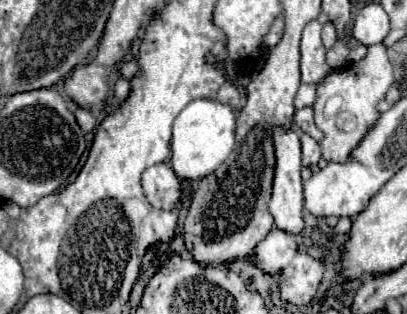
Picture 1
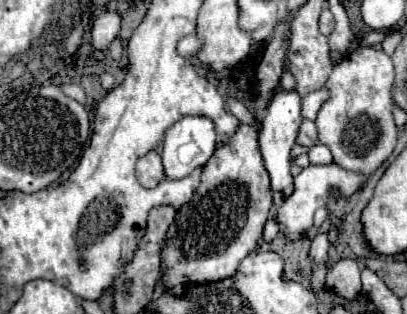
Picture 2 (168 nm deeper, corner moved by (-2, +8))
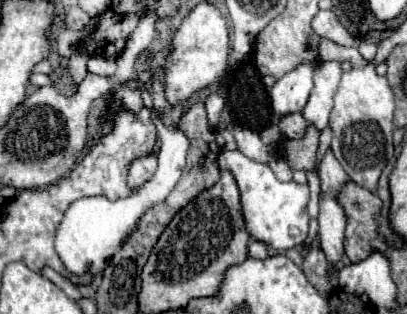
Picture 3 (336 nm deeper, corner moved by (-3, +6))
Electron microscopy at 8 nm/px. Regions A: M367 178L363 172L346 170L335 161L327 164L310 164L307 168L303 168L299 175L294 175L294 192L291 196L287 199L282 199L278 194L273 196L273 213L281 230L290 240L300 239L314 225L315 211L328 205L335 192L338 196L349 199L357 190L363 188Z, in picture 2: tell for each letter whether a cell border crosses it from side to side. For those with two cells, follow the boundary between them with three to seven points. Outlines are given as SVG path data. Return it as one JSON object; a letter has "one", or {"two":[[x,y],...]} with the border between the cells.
{"A":"one"}

